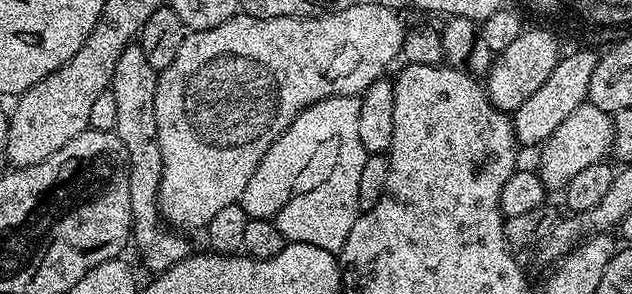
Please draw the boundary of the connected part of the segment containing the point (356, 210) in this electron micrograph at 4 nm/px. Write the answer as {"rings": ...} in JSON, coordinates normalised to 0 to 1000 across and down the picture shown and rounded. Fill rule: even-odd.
{"rings":[[[530,323],[491,357],[427,493],[415,534],[396,629],[389,629],[383,694],[394,745],[419,745],[435,765],[459,827],[503,833],[536,861],[560,779],[560,752],[573,724],[566,697],[566,616],[573,602],[573,561],[579,561],[584,517],[566,480],[566,384],[570,337],[562,323]]]}

